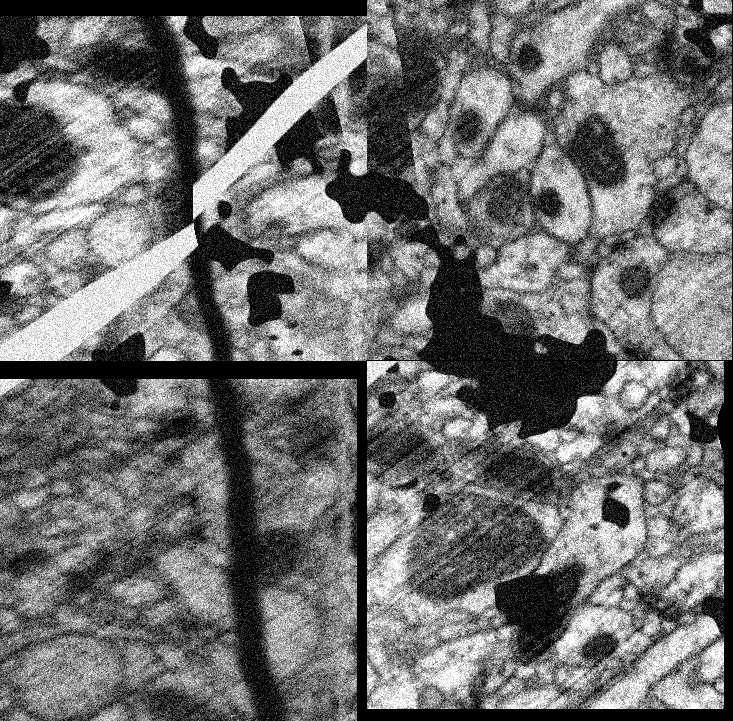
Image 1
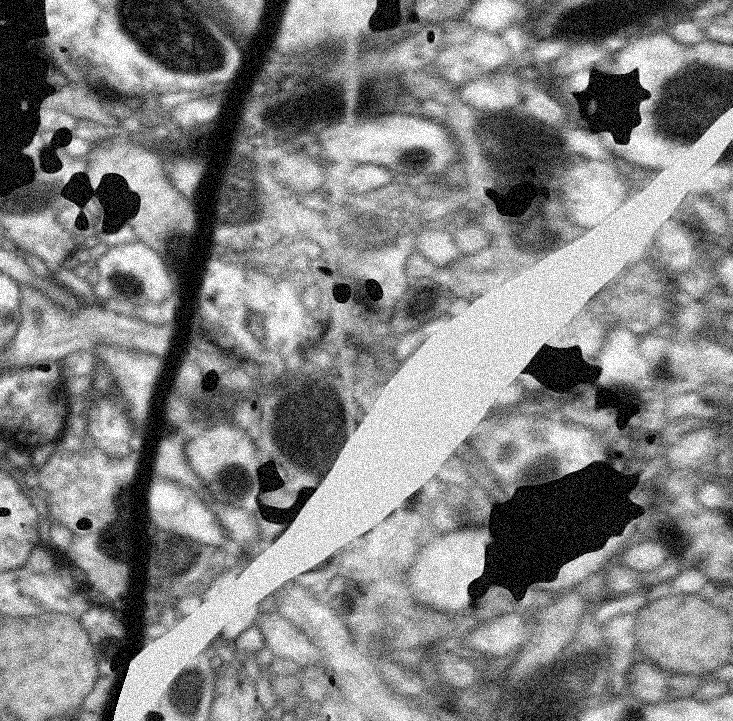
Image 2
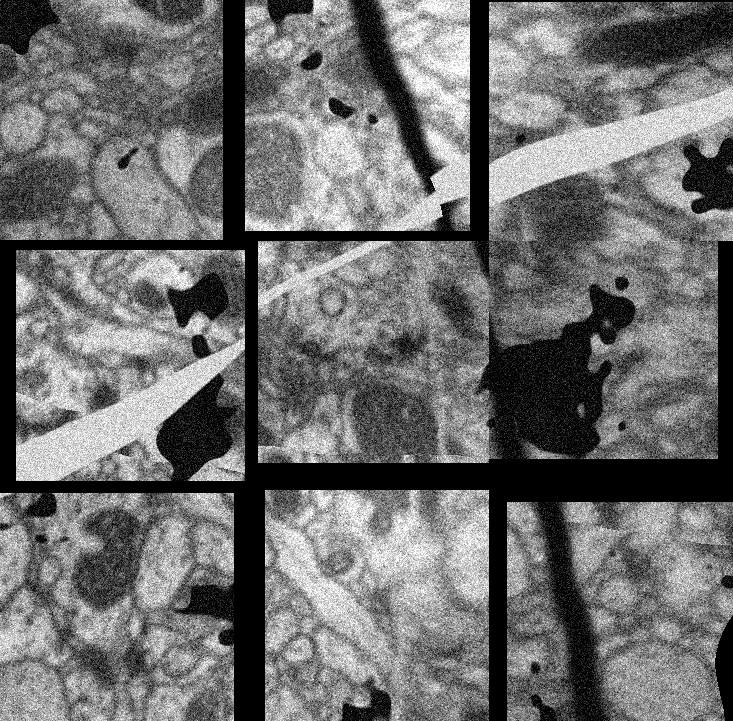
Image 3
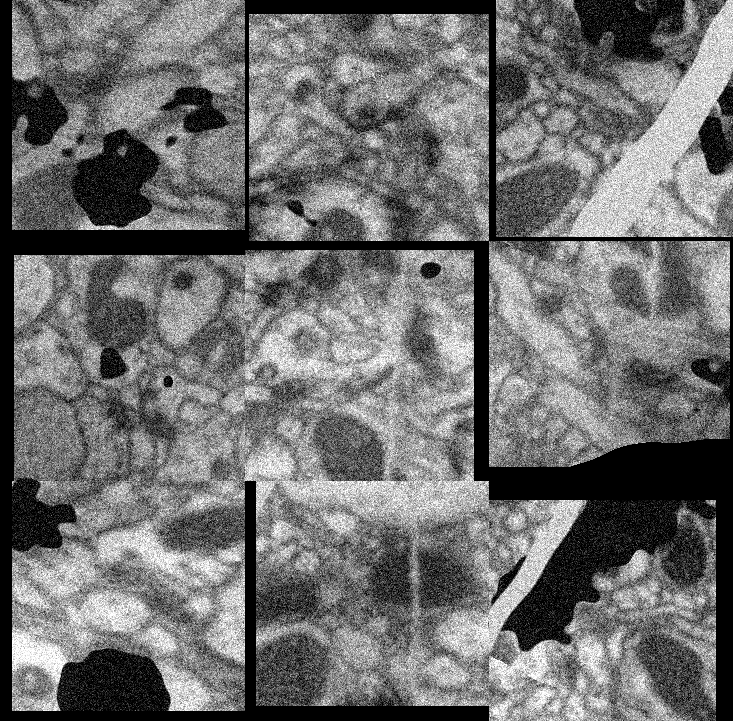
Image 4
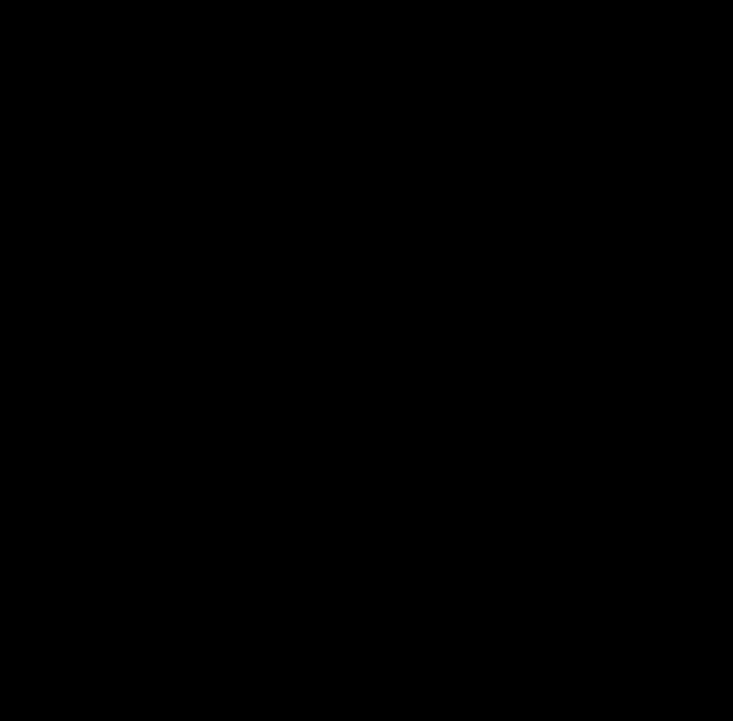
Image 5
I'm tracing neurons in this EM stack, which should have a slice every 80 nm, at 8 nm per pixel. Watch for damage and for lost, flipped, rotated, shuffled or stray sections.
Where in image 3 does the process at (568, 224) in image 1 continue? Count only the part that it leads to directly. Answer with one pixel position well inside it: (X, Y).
(164, 561)

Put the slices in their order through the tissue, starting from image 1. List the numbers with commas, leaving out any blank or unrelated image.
1, 2, 3, 4

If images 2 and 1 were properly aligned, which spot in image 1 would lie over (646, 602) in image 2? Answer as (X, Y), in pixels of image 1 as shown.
(118, 642)

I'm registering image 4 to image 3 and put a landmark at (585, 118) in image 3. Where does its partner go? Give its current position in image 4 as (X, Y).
(154, 615)

